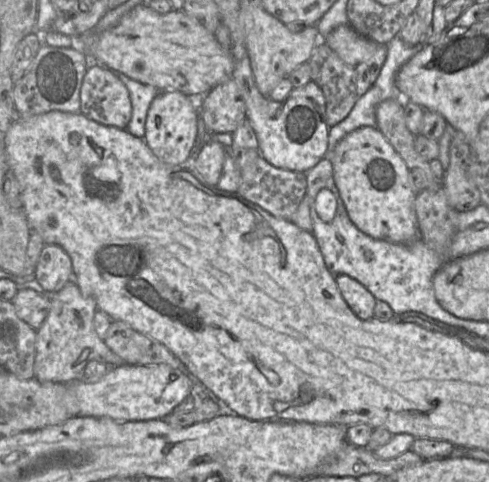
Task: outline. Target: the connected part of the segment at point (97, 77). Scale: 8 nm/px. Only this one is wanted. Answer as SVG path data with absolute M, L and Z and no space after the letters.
M92 62L80 88L80 112L103 125L125 129L131 119L132 106L129 91L119 75Z

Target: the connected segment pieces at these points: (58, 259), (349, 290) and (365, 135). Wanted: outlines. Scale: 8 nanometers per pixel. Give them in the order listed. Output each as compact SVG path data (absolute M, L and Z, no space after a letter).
M45 244L35 268L35 278L43 293L56 293L73 280L72 260L62 247Z
M348 275L335 276L341 295L353 313L362 320L374 317L377 299L360 282Z
M377 127L349 132L329 155L333 178L352 223L363 233L398 244L420 239L415 212L417 193L411 188L410 169Z

